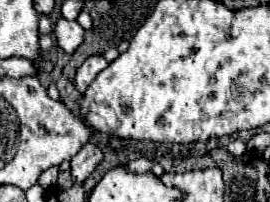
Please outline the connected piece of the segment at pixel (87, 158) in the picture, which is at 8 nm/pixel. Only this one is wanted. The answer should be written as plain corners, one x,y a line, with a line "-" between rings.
93,141
85,143
79,149
79,153
71,159
73,181
75,183
83,183
93,173
93,169
103,161
103,157
105,157
105,153
103,153
103,149
97,143
93,143

